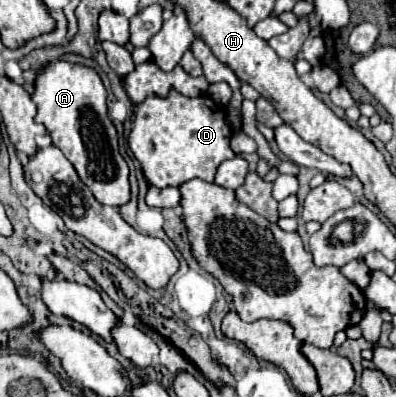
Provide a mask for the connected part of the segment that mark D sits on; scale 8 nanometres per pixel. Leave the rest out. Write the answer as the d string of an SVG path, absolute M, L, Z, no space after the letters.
M170 88L168 96L150 96L136 106L128 144L152 186L180 188L192 178L214 182L218 166L236 156L230 148L232 134L222 104L216 104L208 94L188 98Z

